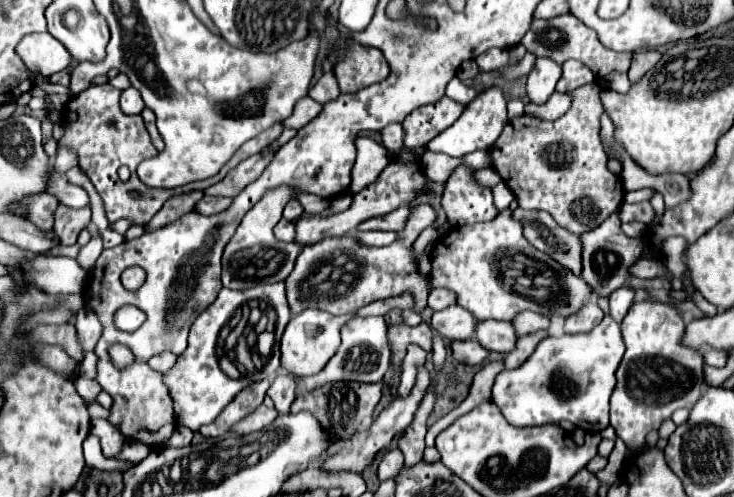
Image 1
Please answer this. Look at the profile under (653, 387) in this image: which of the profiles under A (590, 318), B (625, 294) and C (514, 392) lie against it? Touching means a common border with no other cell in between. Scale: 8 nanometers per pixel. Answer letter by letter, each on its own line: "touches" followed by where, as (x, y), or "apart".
A: apart
B: touches (627, 311)
C: touches (616, 372)

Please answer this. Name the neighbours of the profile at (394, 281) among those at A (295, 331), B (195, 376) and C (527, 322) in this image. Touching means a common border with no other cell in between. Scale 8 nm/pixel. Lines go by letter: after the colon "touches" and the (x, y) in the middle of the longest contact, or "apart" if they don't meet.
A: touches (318, 309)
B: touches (287, 299)
C: apart

